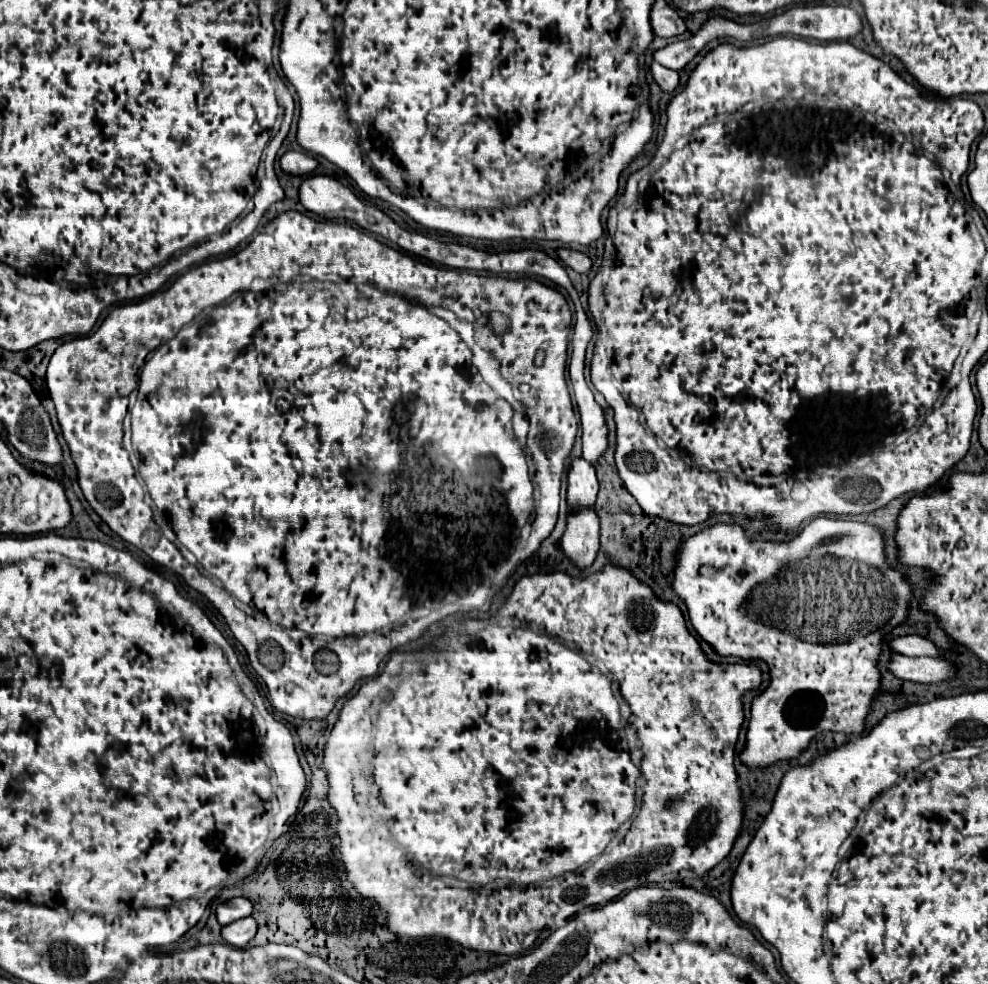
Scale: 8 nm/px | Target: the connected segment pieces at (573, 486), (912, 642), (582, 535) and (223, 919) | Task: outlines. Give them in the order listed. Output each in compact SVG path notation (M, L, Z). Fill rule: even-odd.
M584 457L572 459L568 469L568 509L580 505L594 505L596 493L598 481L594 465L590 465Z
M918 635L892 637L892 639L890 639L890 647L892 647L896 653L908 655L908 657L920 657L920 655L938 657L938 649L934 647L934 643L930 643L928 639L922 639L922 637L918 637Z
M594 507L590 511L570 511L562 537L562 549L580 569L592 565L598 551L600 523Z
M232 897L216 907L216 919L220 925L228 925L252 913L252 903L246 897Z

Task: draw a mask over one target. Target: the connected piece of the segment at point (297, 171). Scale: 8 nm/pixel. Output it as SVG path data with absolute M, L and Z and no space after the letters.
M286 151L280 157L280 167L292 175L306 175L318 167L318 161L304 151Z

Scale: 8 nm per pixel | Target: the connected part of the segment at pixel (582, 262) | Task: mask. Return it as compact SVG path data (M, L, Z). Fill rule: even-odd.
M558 249L558 257L568 265L568 267L572 267L574 271L578 271L578 273L586 273L588 269L590 269L590 257L588 255L584 255L584 253L580 253L580 251L574 251L574 249Z

